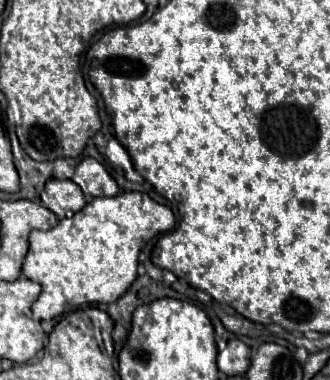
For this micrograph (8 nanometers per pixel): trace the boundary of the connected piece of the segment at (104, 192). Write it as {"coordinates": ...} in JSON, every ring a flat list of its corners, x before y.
{"coordinates":[[83,158,77,164,73,182,85,194,91,194,91,196,115,196,117,194,117,182,111,178,105,166,99,164,95,158]]}

